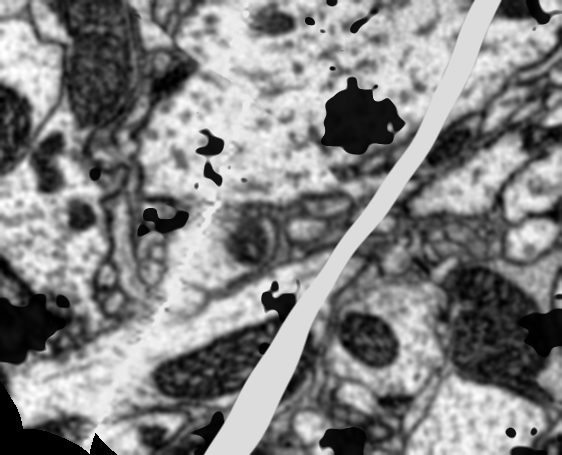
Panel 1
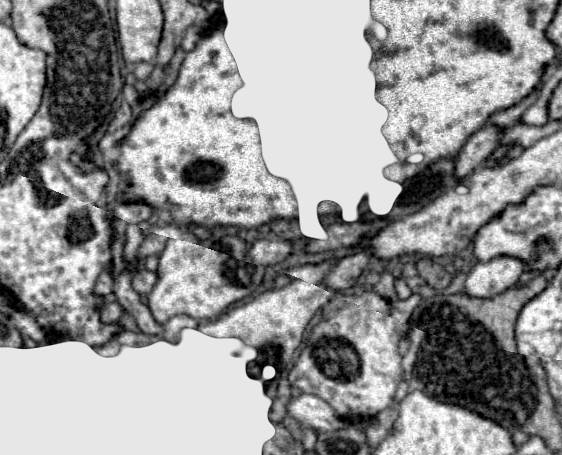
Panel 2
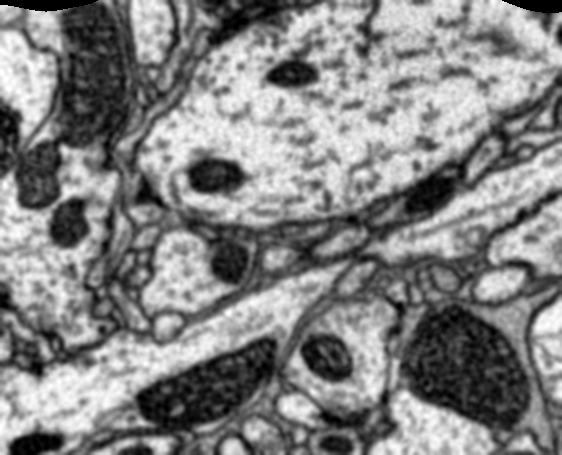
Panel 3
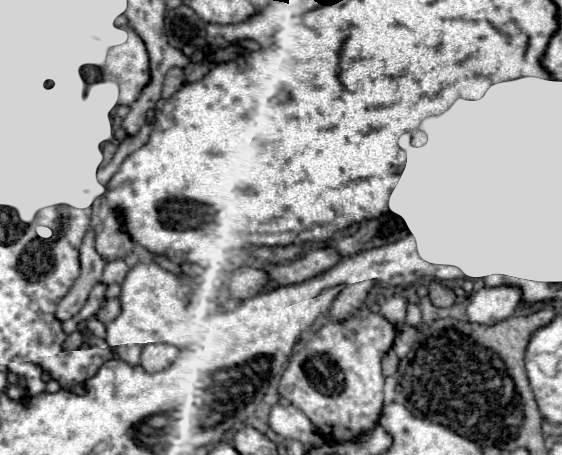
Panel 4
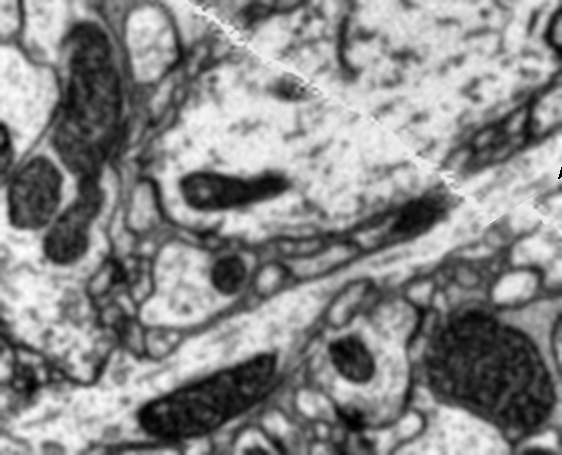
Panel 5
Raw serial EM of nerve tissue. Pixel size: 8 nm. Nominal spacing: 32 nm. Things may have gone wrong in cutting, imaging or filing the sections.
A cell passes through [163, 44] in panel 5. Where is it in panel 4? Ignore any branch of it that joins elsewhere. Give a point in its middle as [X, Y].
[125, 66]

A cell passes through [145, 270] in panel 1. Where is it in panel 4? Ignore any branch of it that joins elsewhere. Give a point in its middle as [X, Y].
[108, 313]

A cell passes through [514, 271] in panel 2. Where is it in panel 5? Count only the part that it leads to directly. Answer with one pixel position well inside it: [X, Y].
[515, 288]

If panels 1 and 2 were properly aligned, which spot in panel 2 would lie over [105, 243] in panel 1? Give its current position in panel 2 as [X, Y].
[101, 256]

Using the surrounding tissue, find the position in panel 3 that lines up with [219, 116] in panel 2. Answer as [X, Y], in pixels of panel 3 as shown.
[230, 119]

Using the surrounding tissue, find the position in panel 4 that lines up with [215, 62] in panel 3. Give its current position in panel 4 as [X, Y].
[185, 100]

